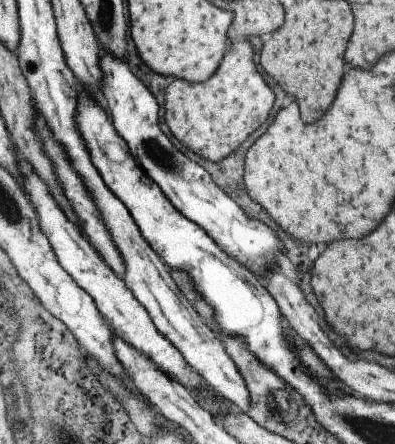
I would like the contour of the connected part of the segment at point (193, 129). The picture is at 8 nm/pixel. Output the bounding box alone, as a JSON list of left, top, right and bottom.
[164,42,274,162]

